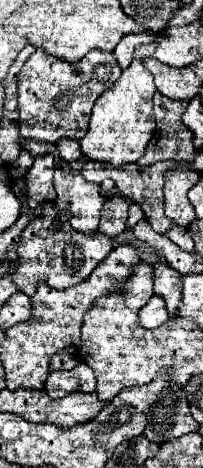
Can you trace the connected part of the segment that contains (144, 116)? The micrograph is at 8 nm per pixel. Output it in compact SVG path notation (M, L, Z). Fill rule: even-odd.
M156 43L136 47L128 69L124 69L120 79L96 99L90 115L90 127L86 137L80 141L82 153L90 159L110 165L126 165L136 163L144 155L146 143L156 133L156 119L152 113L152 97L156 87L152 73L148 73L148 69L142 65L142 57L150 57L154 53L154 45Z

